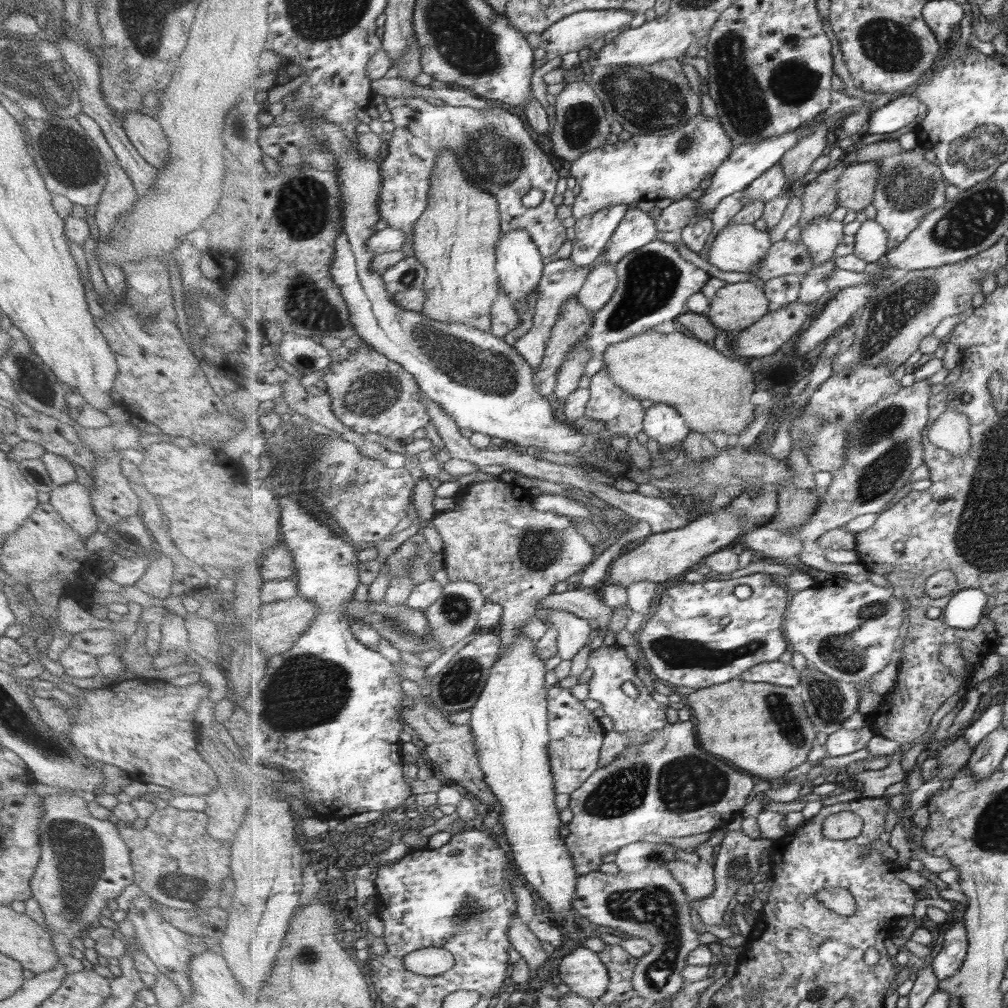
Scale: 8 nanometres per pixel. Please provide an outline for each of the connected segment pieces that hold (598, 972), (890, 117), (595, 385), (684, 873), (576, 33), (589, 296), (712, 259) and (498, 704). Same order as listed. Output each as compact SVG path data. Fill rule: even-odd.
M583 946L576 948L571 954L562 958L558 964L558 974L561 980L569 986L571 993L577 994L581 998L589 998L591 1002L597 1002L609 990L608 966L605 966L598 952L593 952L593 950Z
M914 93L897 97L879 107L870 116L869 133L889 134L909 126L921 114L921 101Z
M604 366L591 377L590 398L586 405L585 416L602 420L607 426L608 436L624 434L635 438L644 430L646 408L641 399L629 394L618 385Z
M673 860L669 866L694 903L709 898L716 889L715 866L705 860L697 864Z
M584 10L570 14L568 17L562 18L560 22L553 24L545 33L543 33L541 44L538 48L543 48L548 56L558 55L565 56L569 52L579 52L583 48L587 48L603 38L609 32L621 30L623 26L629 25L629 22L635 18L636 12L628 10Z
M601 261L599 267L591 271L585 285L578 295L581 304L585 304L594 314L594 318L612 301L619 287L616 265L611 261Z
M753 224L729 225L711 243L707 261L723 272L753 273L759 269L773 243L768 231L757 230Z
M529 635L517 637L493 665L479 701L469 711L472 714L469 725L475 736L475 746L479 752L486 781L498 798L501 809L499 822L505 828L507 841L514 853L516 873L527 887L535 890L550 904L552 911L565 916L574 909L572 900L576 895L579 874L576 871L575 859L567 849L566 838L562 840L559 832L559 826L565 825L561 823L555 806L555 779L549 759L551 735L549 735L548 690L545 688L547 671L545 661L538 655L538 646L534 638Z

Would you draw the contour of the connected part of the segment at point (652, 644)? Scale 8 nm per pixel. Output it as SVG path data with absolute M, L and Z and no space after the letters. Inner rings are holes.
M751 574L728 580L708 578L696 583L679 579L676 585L665 589L652 616L645 618L637 630L638 642L650 665L652 677L672 688L687 686L696 690L735 680L761 663L777 662L785 652L792 652L783 627L790 601L790 590L770 574ZM739 584L746 584L752 589L750 597L739 600L735 596L735 588Z

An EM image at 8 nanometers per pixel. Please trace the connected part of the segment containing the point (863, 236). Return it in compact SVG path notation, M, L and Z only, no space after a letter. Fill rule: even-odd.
M866 220L855 235L855 253L874 265L889 254L889 234L875 220Z

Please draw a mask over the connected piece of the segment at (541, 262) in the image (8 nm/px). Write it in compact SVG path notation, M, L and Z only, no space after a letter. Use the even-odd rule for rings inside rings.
M519 229L505 235L501 234L501 238L497 241L496 254L499 287L503 287L512 305L525 301L531 296L533 290L538 289L544 277L547 260L541 255L539 247L533 243L531 235L525 229Z

